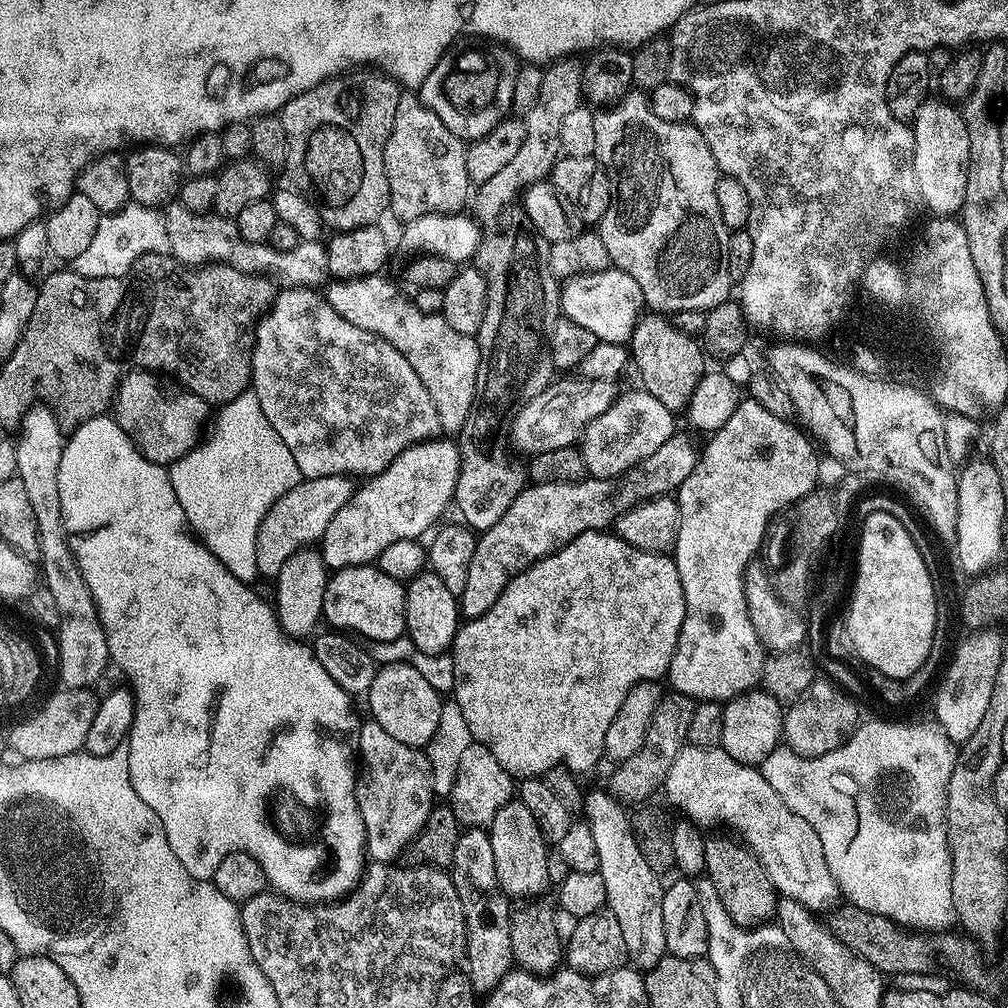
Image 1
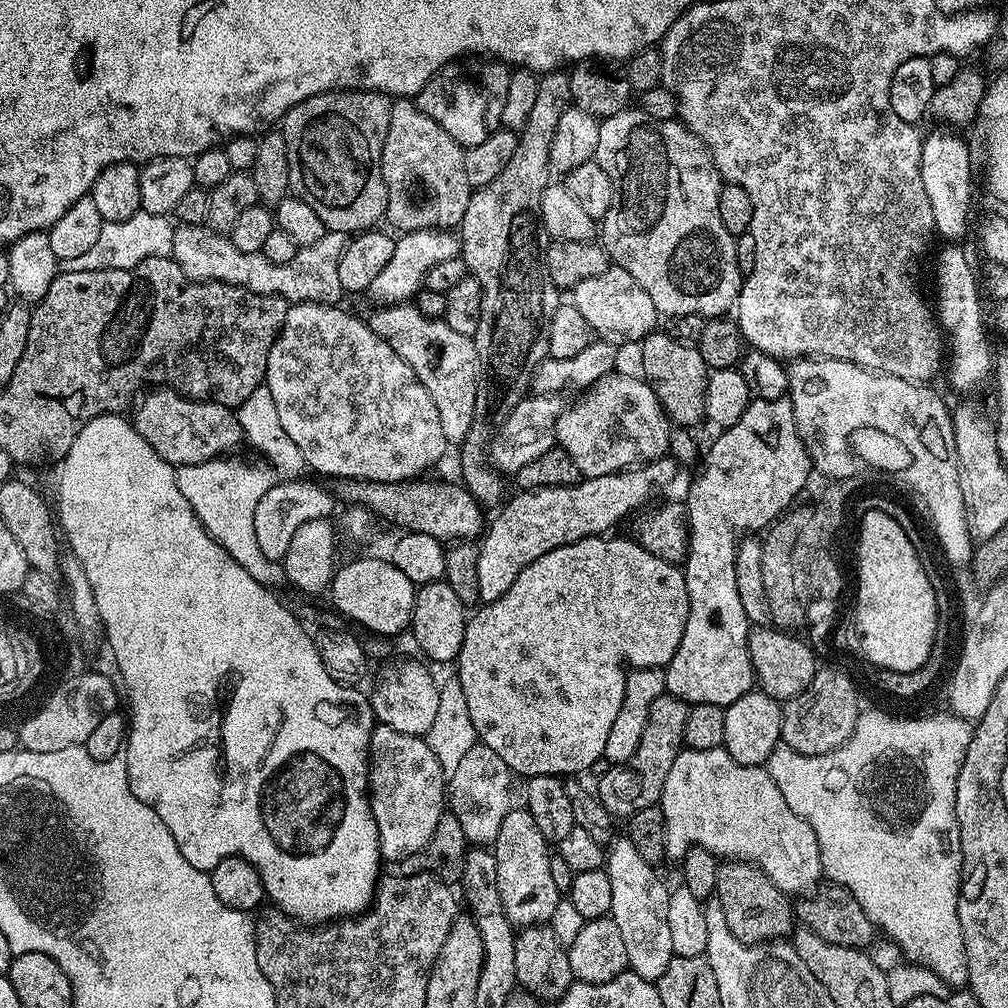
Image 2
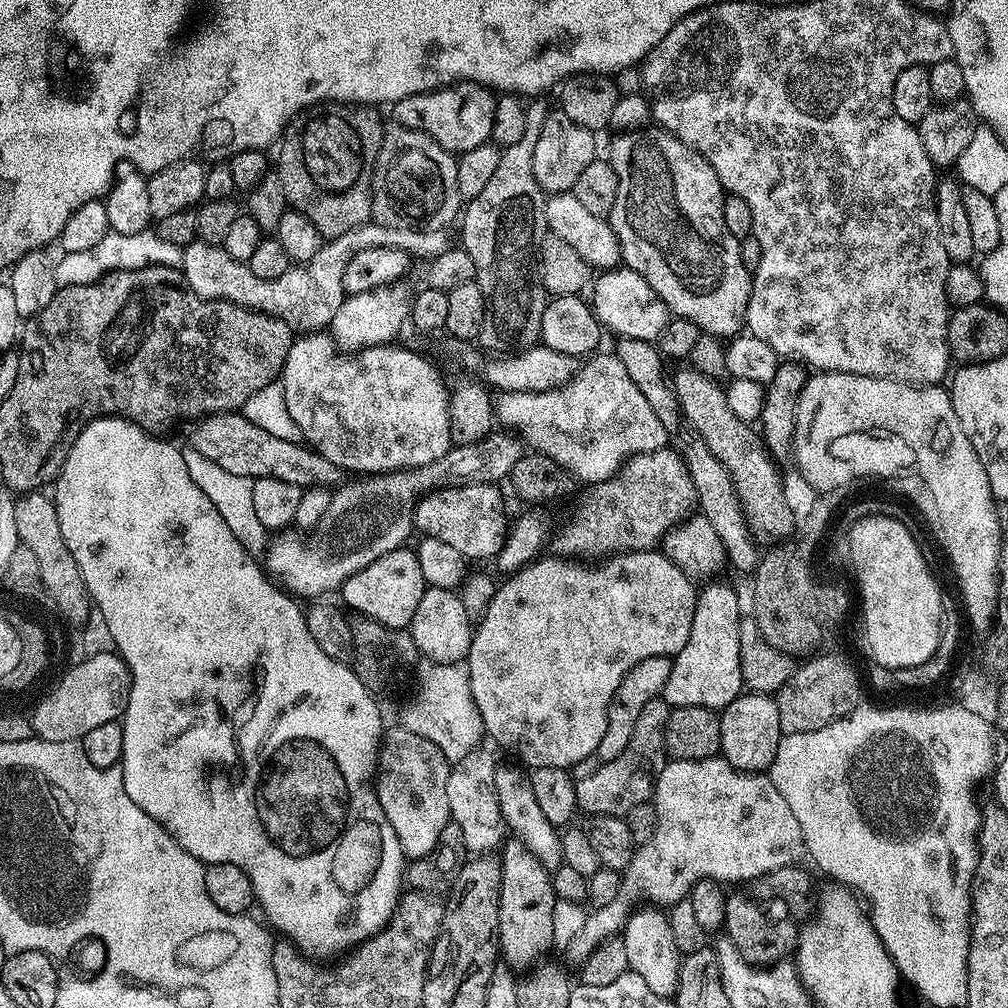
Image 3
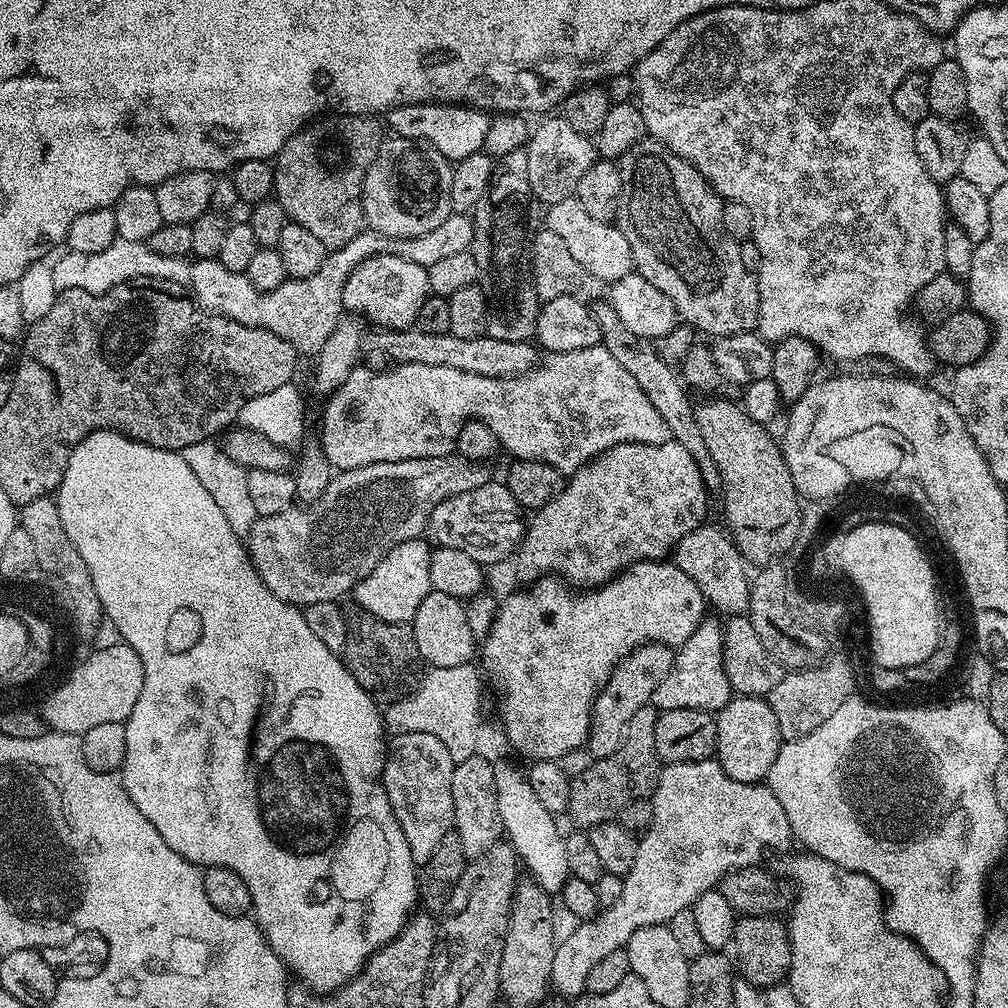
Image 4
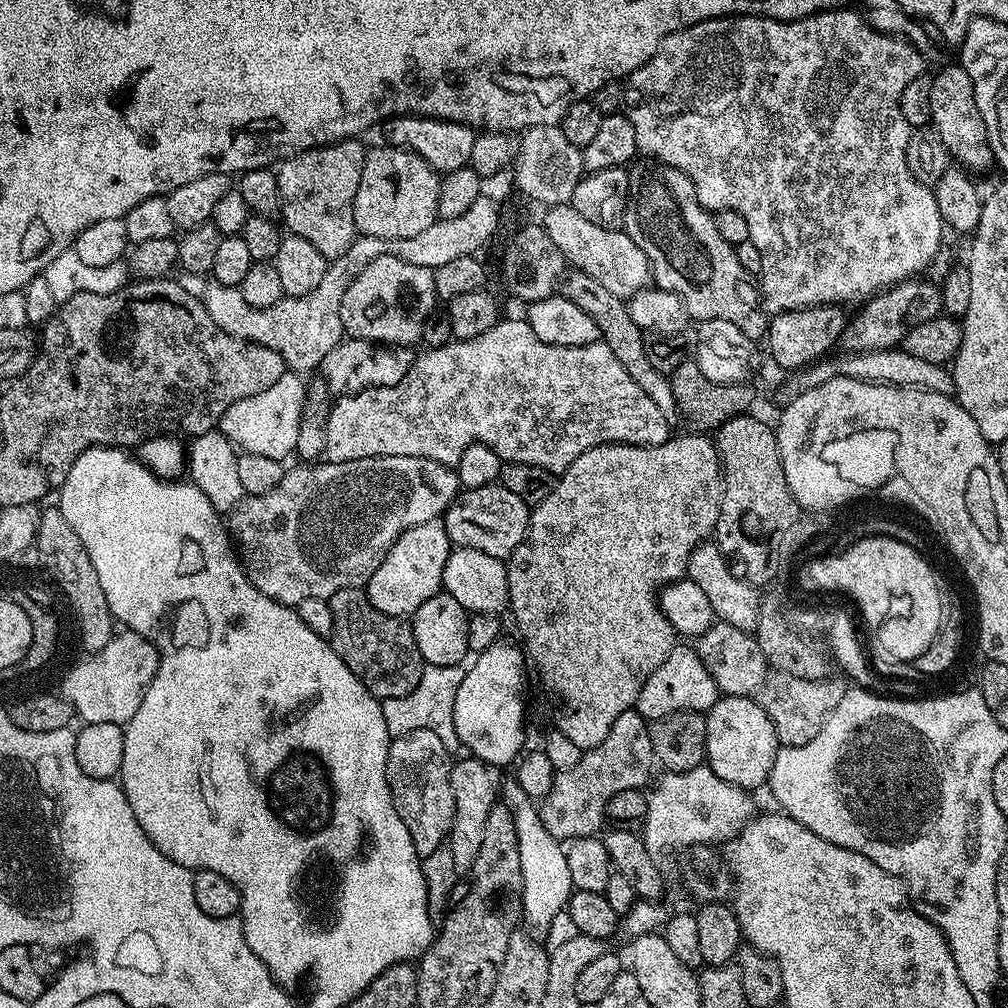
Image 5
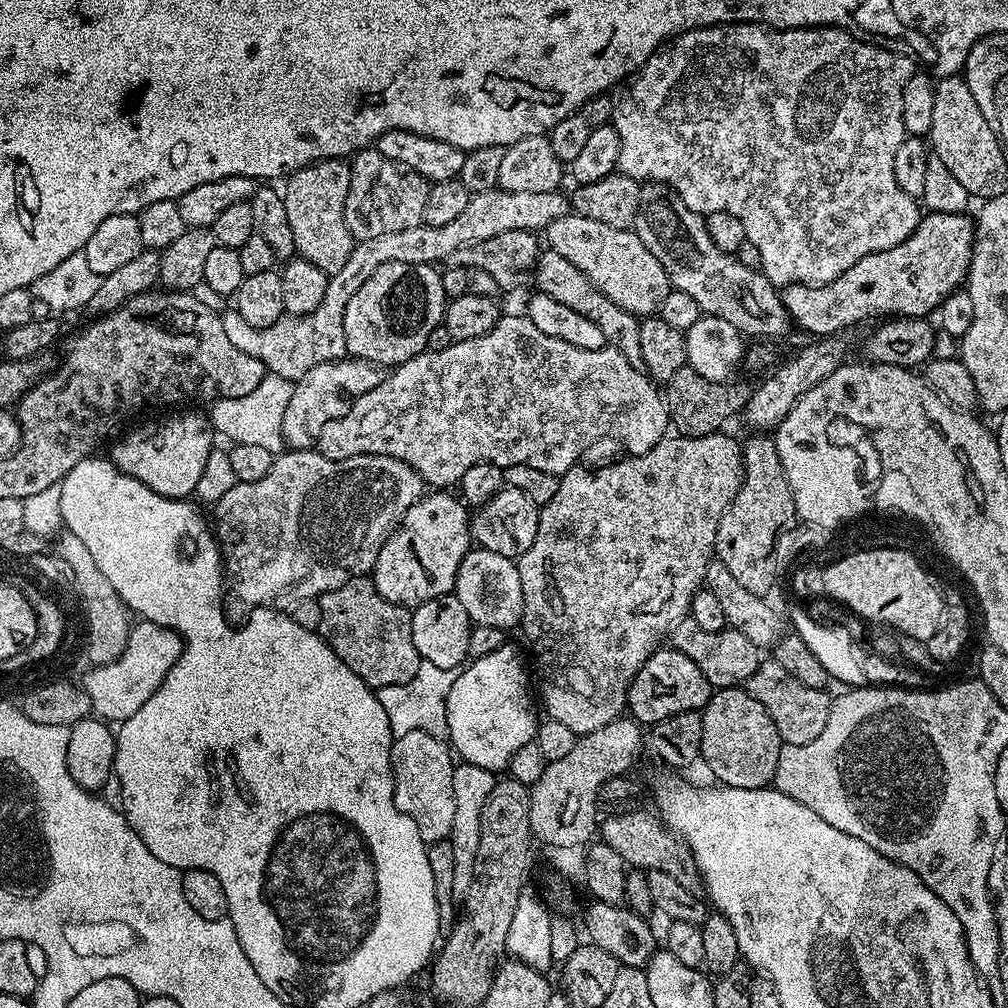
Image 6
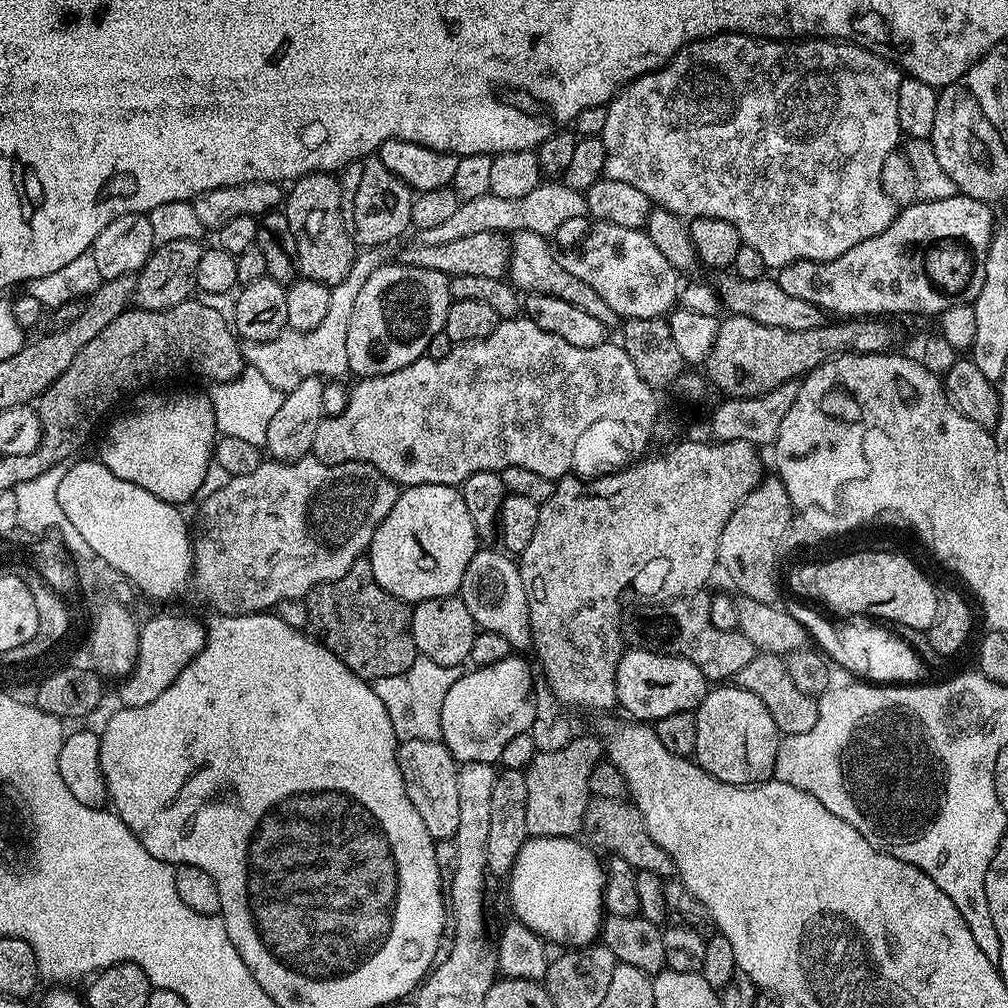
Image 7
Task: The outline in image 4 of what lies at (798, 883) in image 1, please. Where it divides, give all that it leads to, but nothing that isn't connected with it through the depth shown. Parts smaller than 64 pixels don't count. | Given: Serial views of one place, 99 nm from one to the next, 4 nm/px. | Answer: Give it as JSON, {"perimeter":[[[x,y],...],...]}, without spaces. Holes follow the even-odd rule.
{"perimeter":[[[715,759],[664,764],[659,769],[650,799],[652,821],[639,837],[634,862],[623,877],[622,894],[618,902],[601,907],[592,919],[580,921],[574,934],[566,942],[557,944],[554,950],[554,966],[550,970],[551,987],[560,996],[579,998],[585,995],[586,978],[590,970],[594,970],[601,958],[614,954],[614,950],[627,949],[630,934],[634,934],[634,930],[642,930],[642,926],[667,924],[674,914],[691,908],[704,892],[713,891],[727,872],[759,865],[764,851],[776,852],[794,840],[790,818],[786,818],[782,802],[774,798],[767,783],[738,782],[730,778]]]}

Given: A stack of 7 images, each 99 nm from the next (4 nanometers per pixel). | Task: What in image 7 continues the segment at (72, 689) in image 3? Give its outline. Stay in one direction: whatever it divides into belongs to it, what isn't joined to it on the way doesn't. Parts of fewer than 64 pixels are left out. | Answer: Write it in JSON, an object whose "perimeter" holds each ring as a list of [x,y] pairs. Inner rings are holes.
{"perimeter":[[[152,616],[140,624],[140,641],[136,664],[129,676],[120,685],[118,700],[125,708],[146,706],[166,690],[182,674],[182,670],[202,649],[206,639],[203,623],[191,620],[188,616]]]}

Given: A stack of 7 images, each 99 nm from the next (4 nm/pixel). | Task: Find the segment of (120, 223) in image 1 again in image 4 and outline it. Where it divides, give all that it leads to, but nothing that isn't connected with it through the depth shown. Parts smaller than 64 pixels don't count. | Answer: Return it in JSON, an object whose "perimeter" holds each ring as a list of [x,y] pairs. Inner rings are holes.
{"perimeter":[[[118,238],[110,246],[106,246],[106,250],[98,250],[98,254],[78,254],[71,250],[65,253],[65,256],[52,260],[50,264],[57,293],[86,290],[90,294],[98,294],[128,280],[140,280],[143,276],[165,280],[177,286],[191,285],[192,260],[188,256],[170,258],[166,254],[154,254],[154,250],[150,250],[146,242],[126,242]]]}

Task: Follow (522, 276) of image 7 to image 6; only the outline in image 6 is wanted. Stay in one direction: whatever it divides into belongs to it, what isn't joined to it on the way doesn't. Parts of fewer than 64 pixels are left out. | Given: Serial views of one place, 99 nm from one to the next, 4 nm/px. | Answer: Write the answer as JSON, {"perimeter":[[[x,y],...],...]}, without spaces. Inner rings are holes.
{"perimeter":[[[551,250],[541,251],[536,258],[534,284],[539,291],[550,294],[550,298],[558,298],[558,302],[570,306],[570,310],[578,310],[578,314],[590,318],[590,322],[594,322],[594,326],[602,330],[605,341],[611,347],[618,349],[632,368],[643,369],[641,347],[638,346],[640,320],[633,312],[622,310],[622,306],[610,302],[610,298],[606,298],[606,294],[602,294],[602,290],[598,290],[598,286],[594,286],[594,282],[590,282],[590,278],[586,278],[582,270],[578,270],[578,266],[562,258],[562,254]]]}

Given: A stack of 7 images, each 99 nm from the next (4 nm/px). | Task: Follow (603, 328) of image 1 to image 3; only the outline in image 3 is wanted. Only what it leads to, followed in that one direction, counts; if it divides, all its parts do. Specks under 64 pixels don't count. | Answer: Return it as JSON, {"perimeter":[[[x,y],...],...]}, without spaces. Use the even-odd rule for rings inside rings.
{"perimeter":[[[617,266],[601,271],[590,284],[592,312],[605,329],[617,332],[617,337],[626,340],[647,340],[654,342],[662,334],[662,329],[670,319],[666,302],[654,294],[650,282],[634,270]]]}

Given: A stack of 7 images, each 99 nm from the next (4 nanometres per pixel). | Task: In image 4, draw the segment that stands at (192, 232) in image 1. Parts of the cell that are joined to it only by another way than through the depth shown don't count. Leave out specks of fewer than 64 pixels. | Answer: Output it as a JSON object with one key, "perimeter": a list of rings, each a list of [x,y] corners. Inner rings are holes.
{"perimeter":[[[453,212],[442,222],[442,226],[434,226],[430,234],[418,234],[418,238],[392,238],[371,230],[359,232],[346,246],[333,248],[328,257],[306,278],[284,280],[278,290],[260,292],[250,282],[250,278],[242,272],[226,270],[218,258],[192,260],[190,270],[190,292],[197,304],[215,316],[225,316],[246,326],[254,326],[262,330],[270,330],[278,334],[278,338],[286,338],[290,346],[298,354],[315,354],[326,346],[326,338],[334,334],[345,315],[342,306],[342,286],[346,286],[346,278],[354,274],[354,270],[371,256],[397,256],[406,258],[406,262],[418,262],[418,266],[429,268],[442,258],[450,258],[454,254],[469,251],[474,238],[474,225],[471,215]]]}

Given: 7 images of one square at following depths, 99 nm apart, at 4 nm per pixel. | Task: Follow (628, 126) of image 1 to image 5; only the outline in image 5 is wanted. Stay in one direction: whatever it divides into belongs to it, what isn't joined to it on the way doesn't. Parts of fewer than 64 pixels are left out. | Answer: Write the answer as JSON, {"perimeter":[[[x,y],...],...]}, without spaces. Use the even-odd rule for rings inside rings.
{"perimeter":[[[659,162],[633,163],[628,168],[628,177],[630,194],[626,202],[626,218],[622,230],[627,236],[634,238],[634,243],[642,249],[642,254],[646,254],[652,267],[655,287],[678,294],[693,321],[734,322],[734,326],[738,326],[742,334],[759,341],[767,333],[770,319],[764,307],[761,289],[753,273],[747,272],[742,262],[738,262],[734,245],[726,242],[722,234],[718,234],[715,215],[698,202],[694,194],[694,182],[690,182],[690,178],[682,170]]]}

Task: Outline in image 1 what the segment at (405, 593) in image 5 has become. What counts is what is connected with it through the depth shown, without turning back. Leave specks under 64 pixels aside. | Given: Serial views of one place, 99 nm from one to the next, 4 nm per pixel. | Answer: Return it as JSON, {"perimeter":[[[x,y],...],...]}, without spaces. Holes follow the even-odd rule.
{"perimeter":[[[359,564],[333,571],[328,578],[324,595],[323,619],[329,620],[336,630],[353,628],[357,637],[365,641],[394,640],[405,635],[404,590],[401,581],[382,574],[382,570],[372,564]]]}

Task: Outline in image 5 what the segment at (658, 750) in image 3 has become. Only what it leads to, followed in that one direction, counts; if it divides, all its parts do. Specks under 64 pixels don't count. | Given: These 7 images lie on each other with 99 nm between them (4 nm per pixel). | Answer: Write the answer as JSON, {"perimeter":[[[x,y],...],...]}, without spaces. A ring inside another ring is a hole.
{"perimeter":[[[635,710],[618,714],[614,726],[610,726],[610,734],[606,734],[598,746],[587,749],[574,766],[557,771],[550,794],[538,804],[542,822],[561,842],[597,835],[605,827],[604,811],[610,798],[614,798],[618,790],[643,789],[653,779],[652,764],[649,721]]]}

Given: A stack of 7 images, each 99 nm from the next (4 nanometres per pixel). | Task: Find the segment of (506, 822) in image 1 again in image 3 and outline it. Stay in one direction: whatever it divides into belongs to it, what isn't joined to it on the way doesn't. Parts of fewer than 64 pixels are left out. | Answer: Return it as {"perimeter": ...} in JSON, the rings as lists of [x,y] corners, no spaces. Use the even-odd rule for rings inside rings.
{"perimeter":[[[517,838],[505,839],[498,852],[500,862],[500,905],[498,906],[498,952],[513,970],[526,970],[544,951],[553,947],[553,913],[557,902],[552,872]]]}

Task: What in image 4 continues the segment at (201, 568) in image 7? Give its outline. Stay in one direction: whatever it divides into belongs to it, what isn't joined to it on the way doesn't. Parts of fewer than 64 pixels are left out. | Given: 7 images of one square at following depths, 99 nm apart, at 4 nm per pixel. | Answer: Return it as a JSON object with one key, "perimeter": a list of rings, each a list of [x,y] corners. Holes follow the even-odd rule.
{"perimeter":[[[453,454],[337,471],[313,504],[293,506],[254,521],[246,537],[248,556],[264,585],[288,604],[339,601],[394,546],[417,539],[427,529],[438,502],[489,483],[493,476],[488,467]]]}

